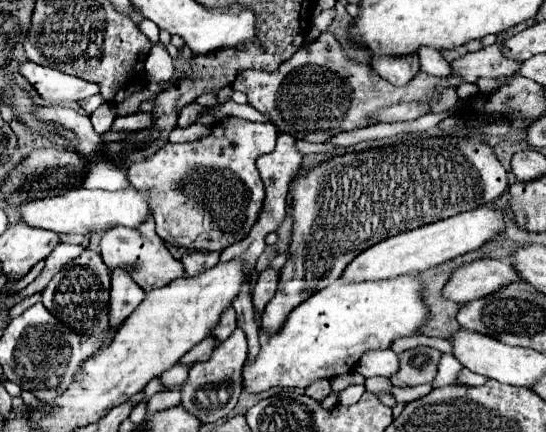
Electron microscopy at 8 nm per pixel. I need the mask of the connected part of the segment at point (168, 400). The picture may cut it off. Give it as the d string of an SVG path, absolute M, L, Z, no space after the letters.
M172 389L172 391L156 393L154 397L150 397L146 401L146 409L148 409L148 413L156 413L156 411L162 411L162 409L176 407L178 401L180 401L180 391L178 389Z

